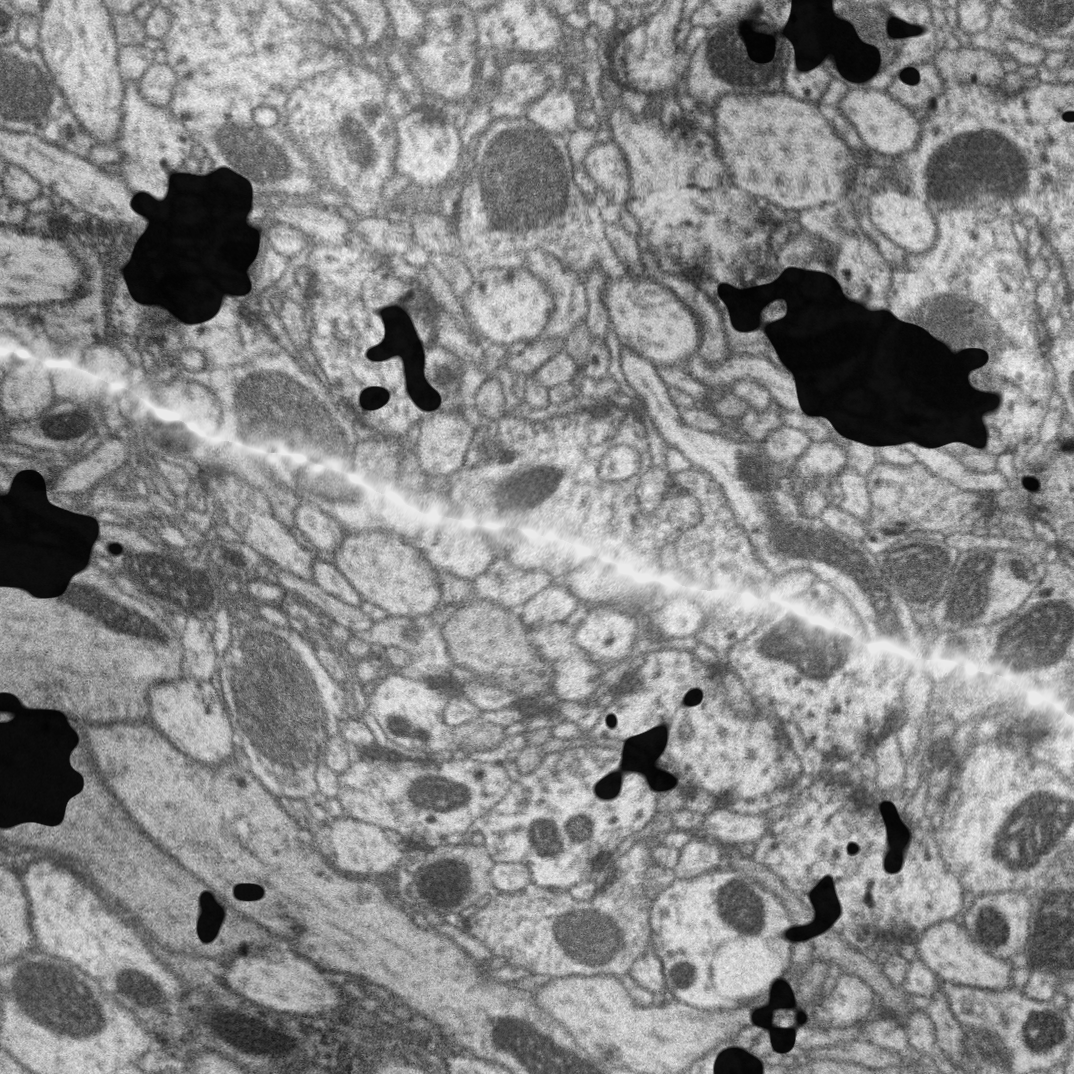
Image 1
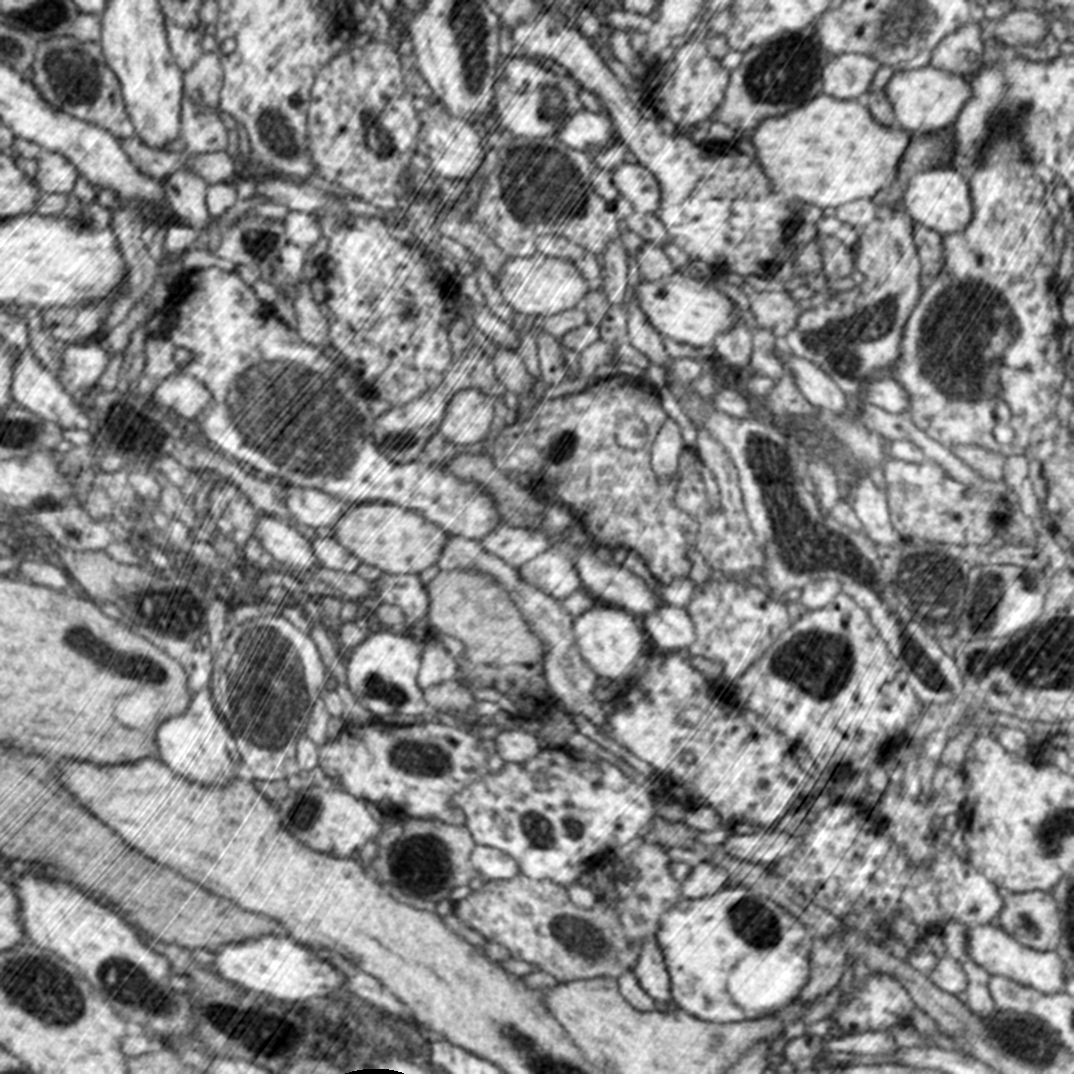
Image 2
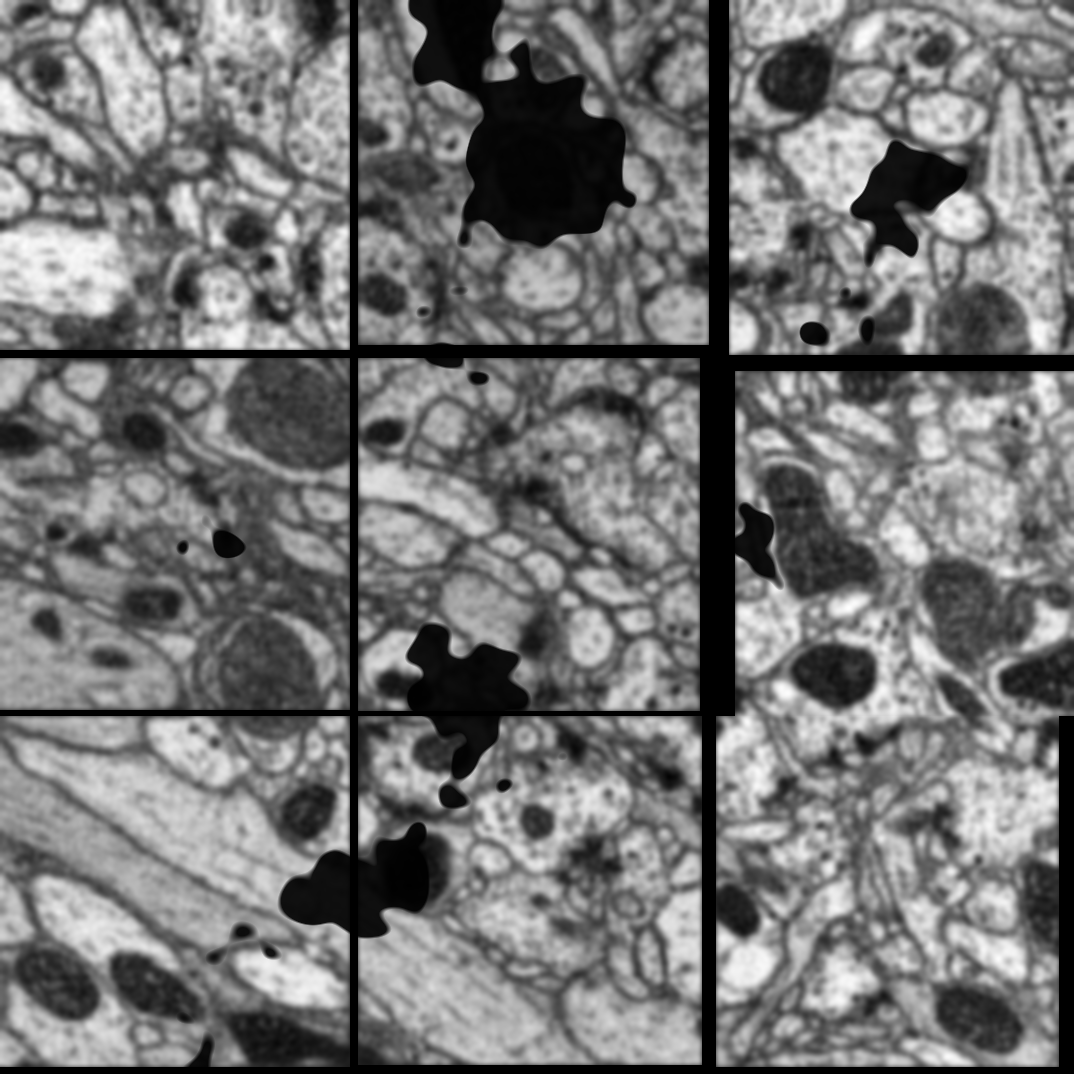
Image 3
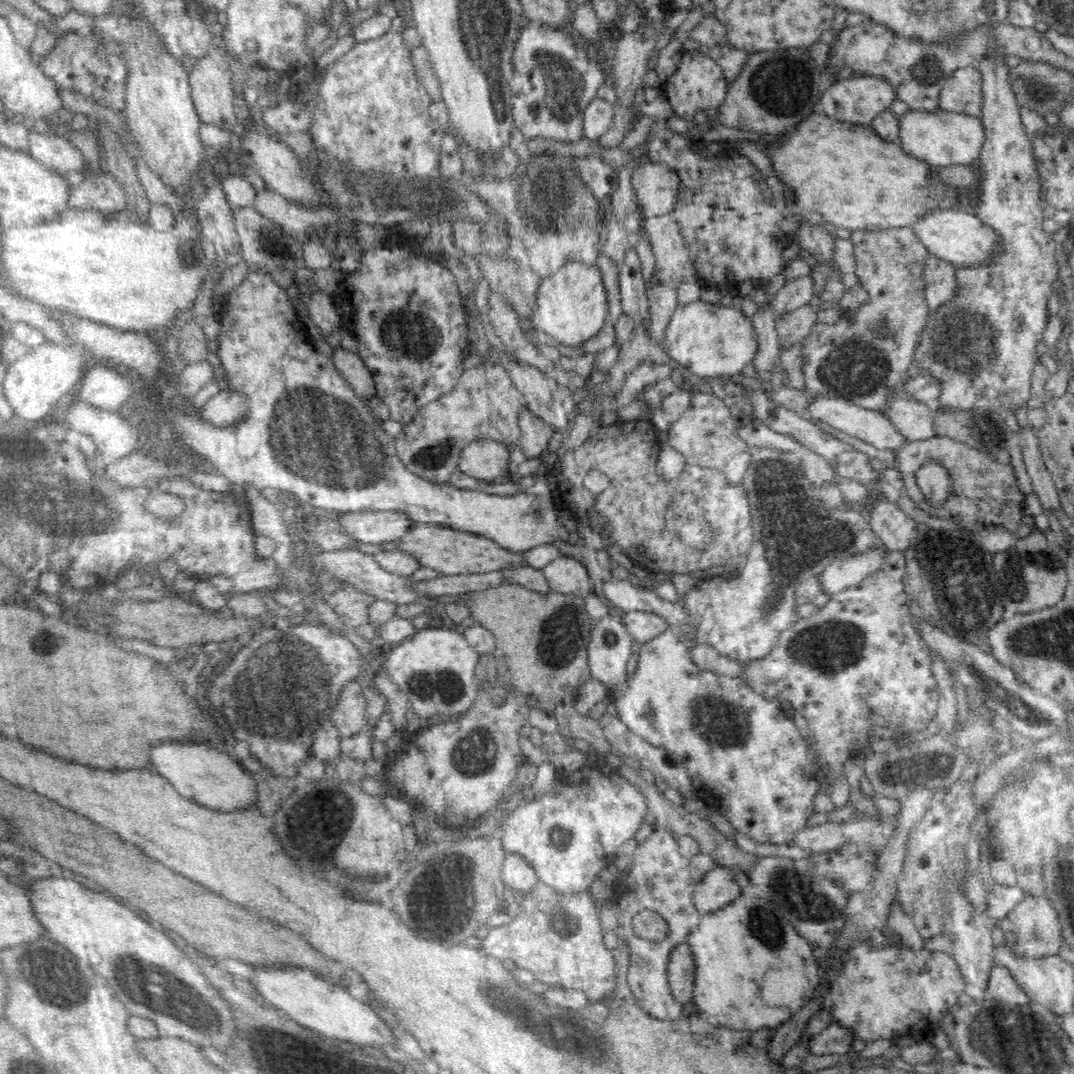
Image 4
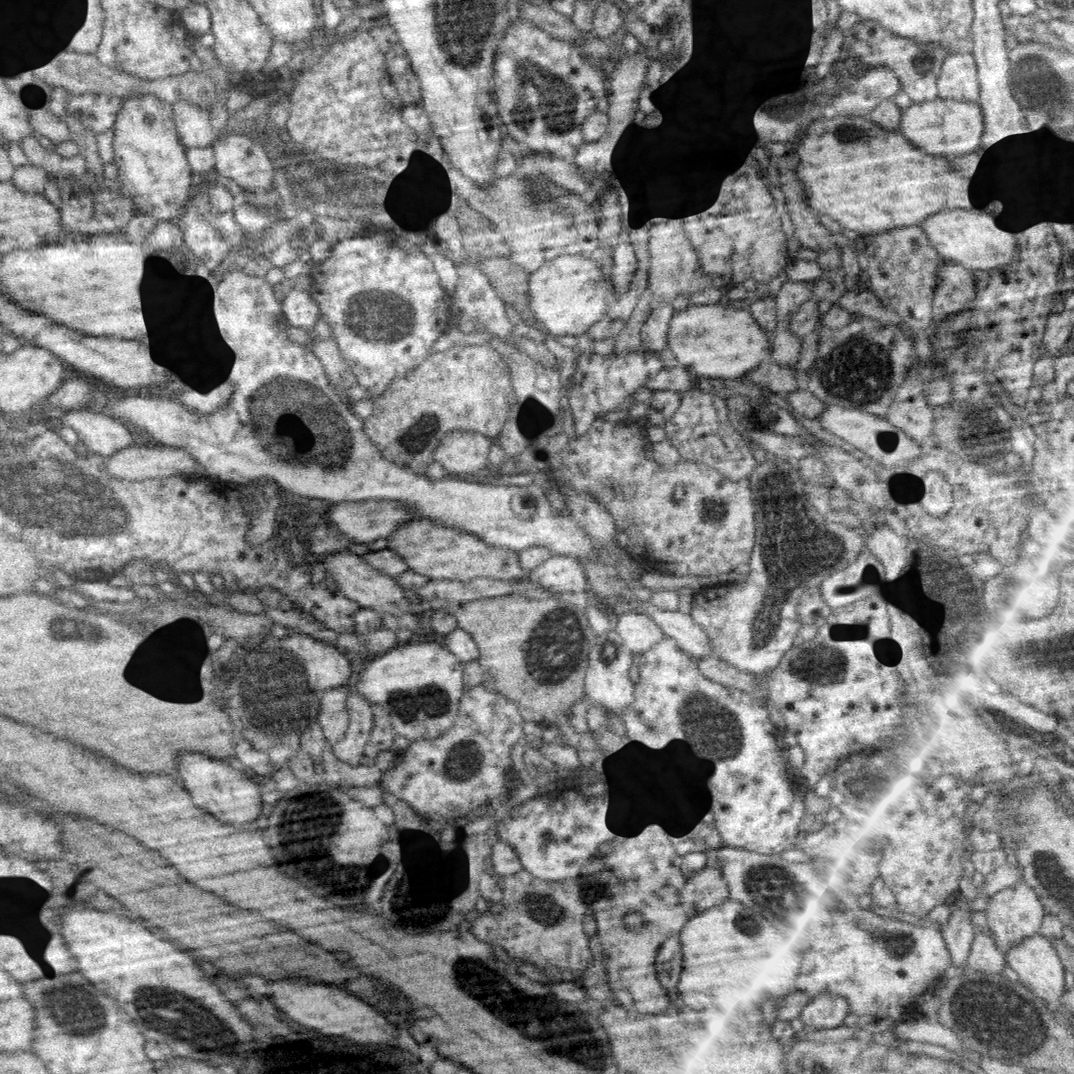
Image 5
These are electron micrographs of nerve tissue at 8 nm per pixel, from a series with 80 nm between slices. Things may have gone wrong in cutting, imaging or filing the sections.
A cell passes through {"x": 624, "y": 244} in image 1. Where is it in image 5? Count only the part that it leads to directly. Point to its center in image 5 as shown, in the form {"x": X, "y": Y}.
{"x": 655, "y": 332}

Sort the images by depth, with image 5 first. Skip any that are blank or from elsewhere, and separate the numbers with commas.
5, 4, 3, 2, 1

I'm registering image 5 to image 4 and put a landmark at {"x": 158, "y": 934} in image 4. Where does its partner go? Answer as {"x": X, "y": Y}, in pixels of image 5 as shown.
{"x": 167, "y": 952}

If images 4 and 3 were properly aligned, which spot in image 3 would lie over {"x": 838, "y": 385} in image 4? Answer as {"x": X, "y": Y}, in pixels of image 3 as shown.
{"x": 862, "y": 392}

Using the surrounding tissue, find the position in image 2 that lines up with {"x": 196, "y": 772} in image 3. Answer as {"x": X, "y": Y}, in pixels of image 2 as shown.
{"x": 208, "y": 782}

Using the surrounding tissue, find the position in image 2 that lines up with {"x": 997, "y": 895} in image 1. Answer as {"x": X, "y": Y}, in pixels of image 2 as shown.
{"x": 1028, "y": 894}

